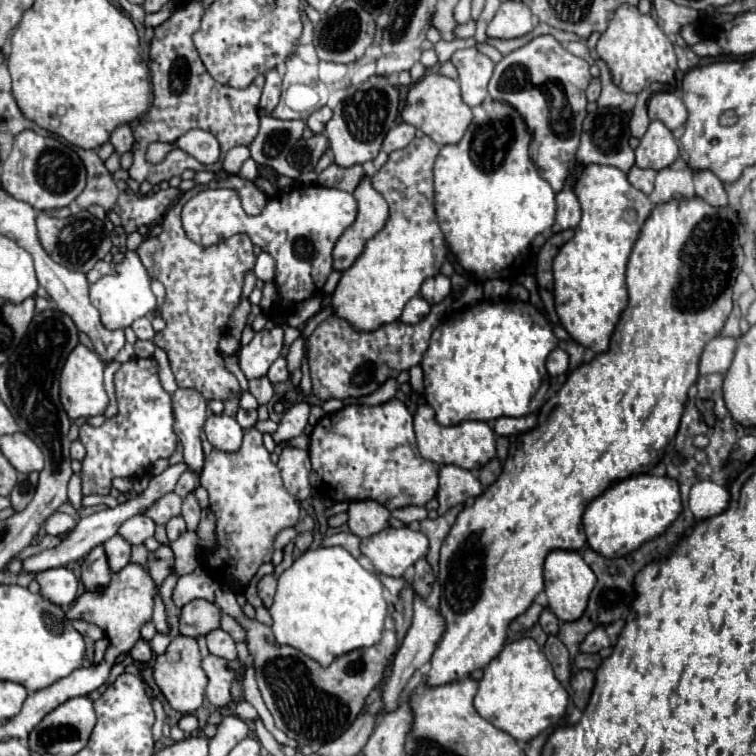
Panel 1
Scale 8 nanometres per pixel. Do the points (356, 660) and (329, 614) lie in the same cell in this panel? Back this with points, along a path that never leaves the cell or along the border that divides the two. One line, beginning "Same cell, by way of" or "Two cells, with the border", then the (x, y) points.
Two cells, with the border (309, 657), (313, 661), (317, 661), (319, 665), (328, 667), (335, 659), (351, 651), (376, 645), (381, 640), (383, 631)

